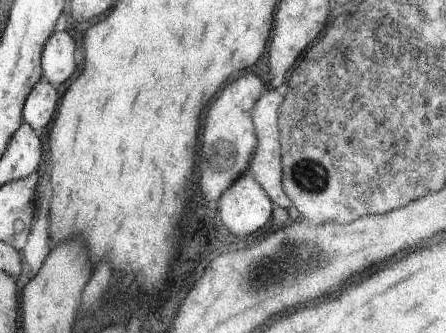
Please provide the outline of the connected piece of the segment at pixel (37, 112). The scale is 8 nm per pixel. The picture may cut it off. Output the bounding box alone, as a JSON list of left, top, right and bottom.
[23,78,60,132]

